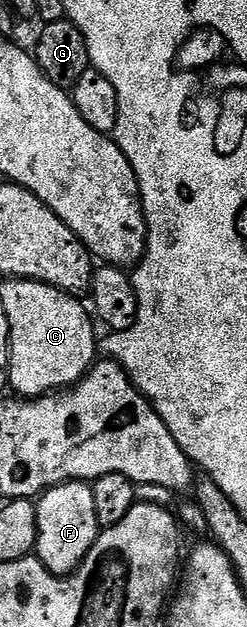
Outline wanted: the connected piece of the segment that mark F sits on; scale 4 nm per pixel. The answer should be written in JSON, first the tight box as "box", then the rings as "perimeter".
{"box":[35,481,102,575],"perimeter":[[[67,481],[45,489],[36,501],[38,539],[35,556],[51,573],[67,575],[84,562],[90,547],[94,547],[102,530],[94,511],[94,491],[86,481]]]}

